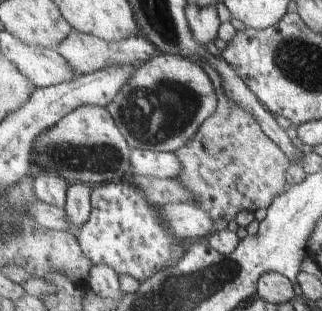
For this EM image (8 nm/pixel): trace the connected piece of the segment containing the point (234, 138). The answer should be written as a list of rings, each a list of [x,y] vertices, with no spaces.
[[[215,70],[213,82],[215,82],[215,90],[219,94],[217,95],[217,109],[186,146],[177,150],[175,154],[183,164],[183,173],[179,178],[181,184],[189,187],[194,201],[211,215],[216,229],[225,230],[229,226],[229,222],[236,220],[242,211],[255,212],[259,208],[268,209],[277,196],[287,192],[287,188],[290,186],[287,182],[287,170],[291,168],[292,161],[286,151],[263,130],[262,126],[259,126],[259,122],[252,114],[245,112],[243,108],[239,108],[237,104],[233,104],[227,98],[217,70]]]

